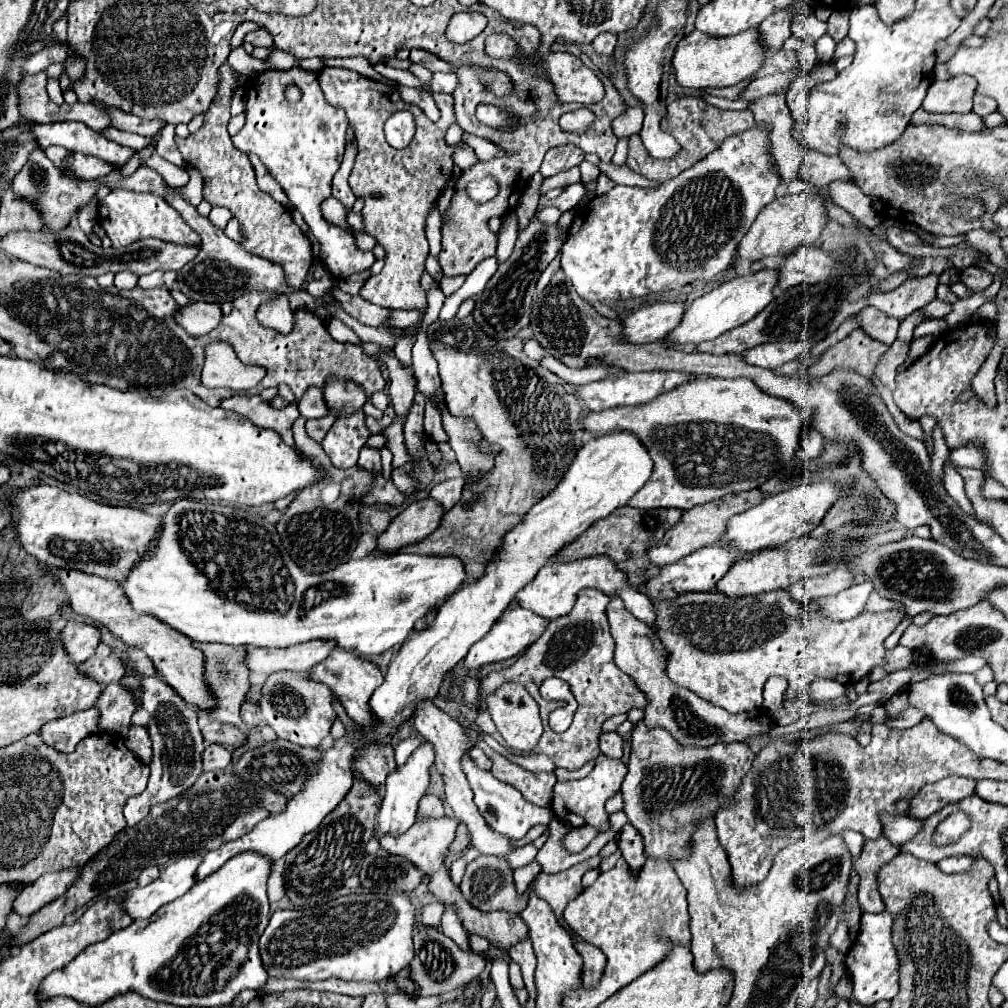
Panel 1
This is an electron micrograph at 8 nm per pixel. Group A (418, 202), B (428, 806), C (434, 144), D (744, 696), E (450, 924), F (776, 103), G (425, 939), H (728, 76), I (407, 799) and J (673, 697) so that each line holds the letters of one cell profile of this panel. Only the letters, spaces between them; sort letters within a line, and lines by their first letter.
A C
B
D
E
F
G
H
I
J

